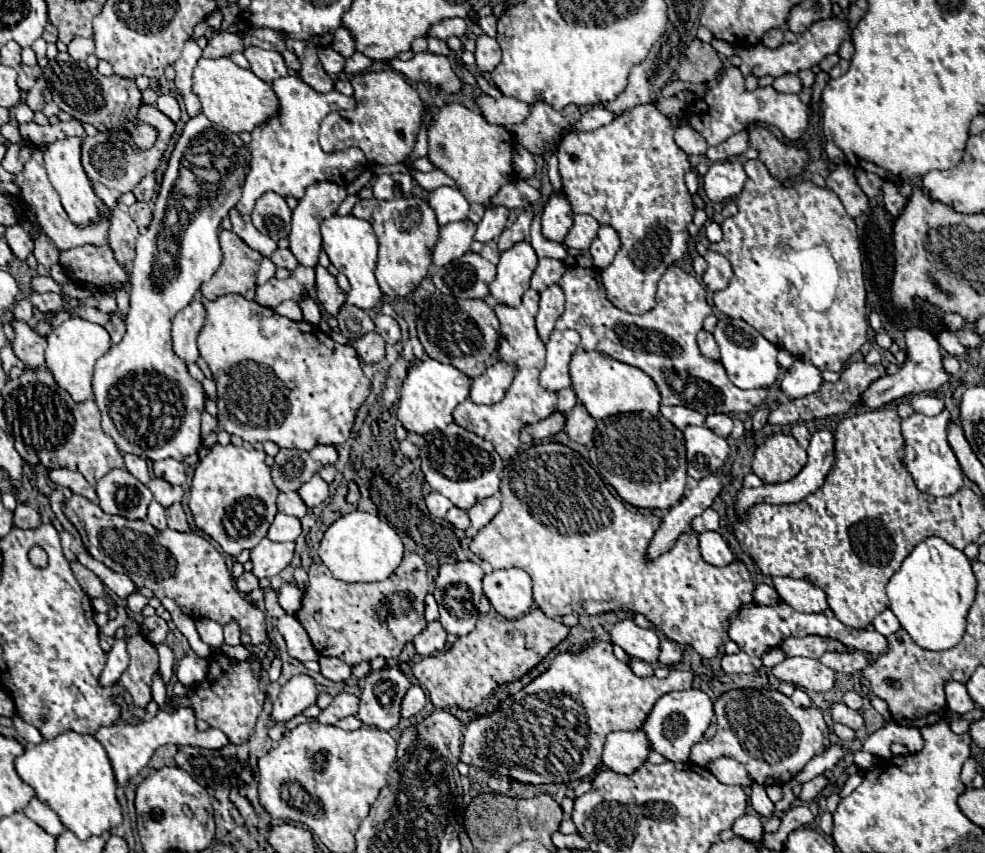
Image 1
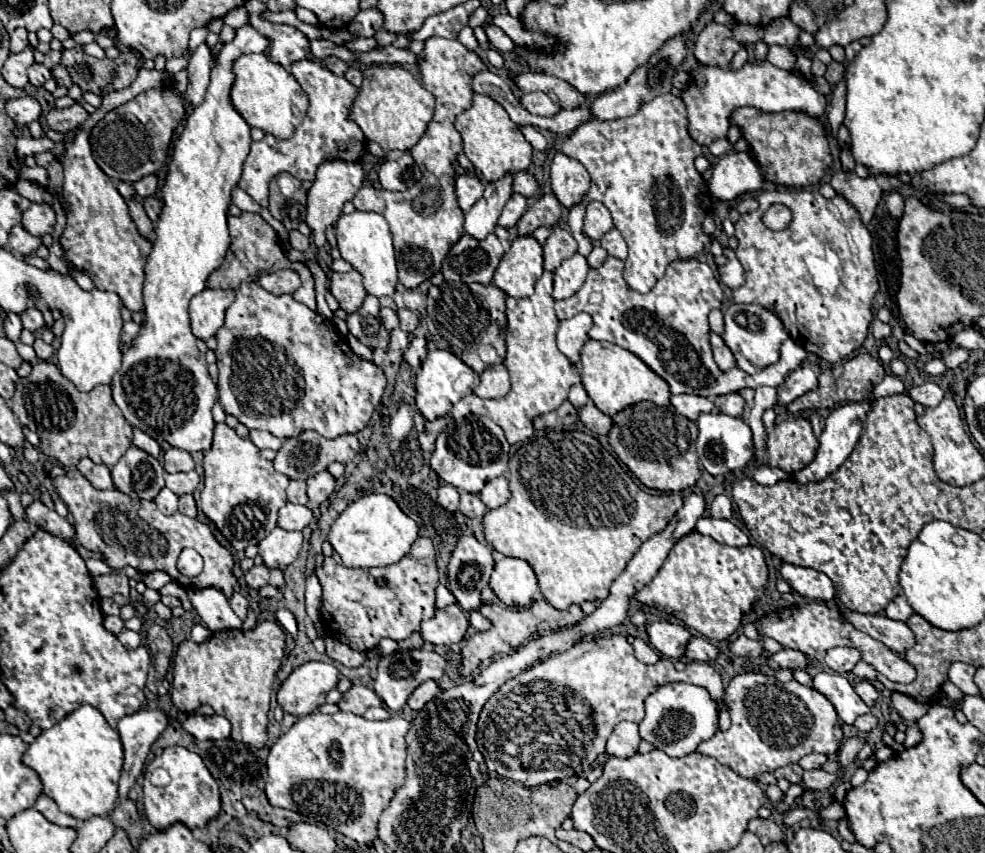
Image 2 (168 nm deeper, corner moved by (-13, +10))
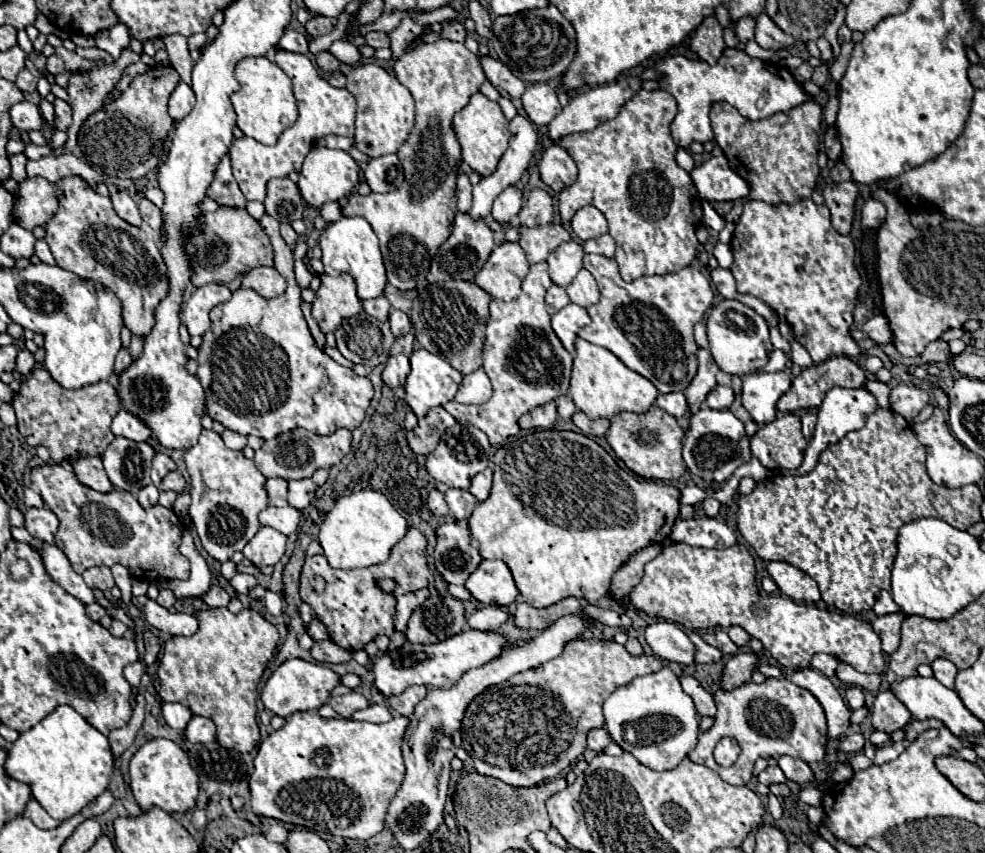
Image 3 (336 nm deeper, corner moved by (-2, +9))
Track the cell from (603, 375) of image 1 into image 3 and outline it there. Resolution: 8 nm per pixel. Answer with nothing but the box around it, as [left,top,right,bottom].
[570,339,658,419]

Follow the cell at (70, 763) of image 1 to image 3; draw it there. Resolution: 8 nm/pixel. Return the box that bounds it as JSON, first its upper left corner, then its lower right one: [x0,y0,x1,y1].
[6,705,114,821]

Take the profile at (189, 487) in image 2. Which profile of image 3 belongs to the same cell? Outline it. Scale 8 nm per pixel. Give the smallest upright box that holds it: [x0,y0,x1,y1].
[158,471,186,493]

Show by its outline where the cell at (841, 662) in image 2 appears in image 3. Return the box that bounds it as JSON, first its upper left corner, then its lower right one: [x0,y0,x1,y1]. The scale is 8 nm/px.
[812,653,838,677]

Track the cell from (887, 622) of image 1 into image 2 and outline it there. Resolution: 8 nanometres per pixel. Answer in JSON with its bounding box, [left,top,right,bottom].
[885,594,913,622]

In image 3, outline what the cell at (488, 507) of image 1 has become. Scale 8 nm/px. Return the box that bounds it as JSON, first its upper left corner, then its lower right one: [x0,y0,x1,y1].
[470,469,492,501]

